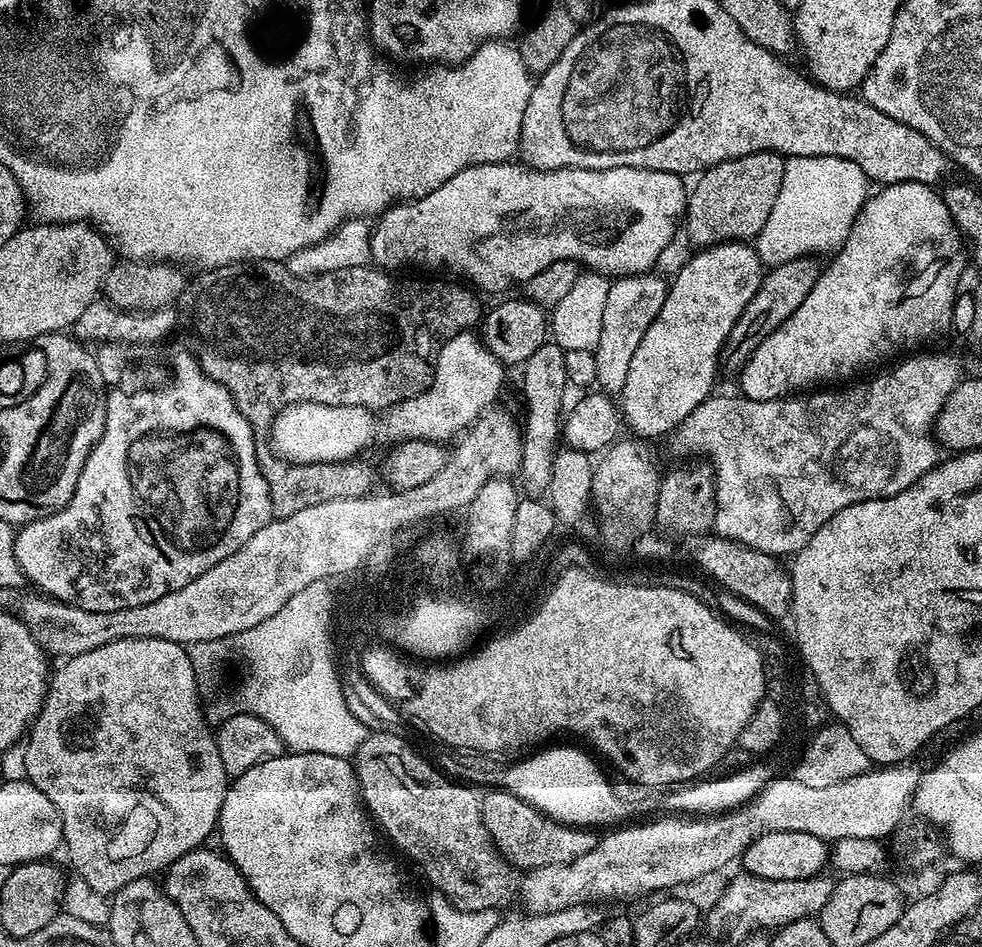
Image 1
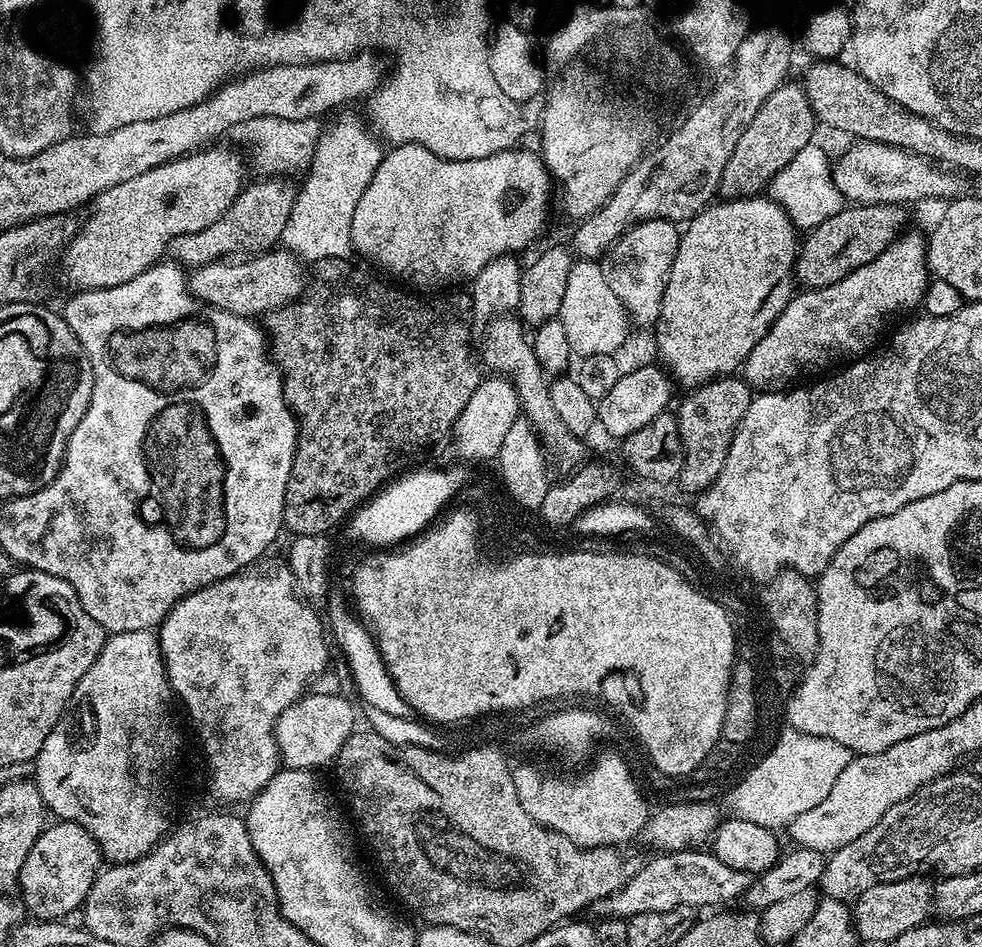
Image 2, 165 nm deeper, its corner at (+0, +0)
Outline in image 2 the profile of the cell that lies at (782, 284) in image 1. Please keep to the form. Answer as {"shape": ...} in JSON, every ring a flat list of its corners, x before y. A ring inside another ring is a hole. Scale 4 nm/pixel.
{"shape":[[903,203,898,204,859,204,855,206,845,206,838,214,834,214,834,218,826,218,826,222,822,222,818,227,811,229,807,233,808,236,803,237,802,243,799,245,796,255,795,279,804,283,805,289,825,288,826,286,834,286,834,282,842,282,842,278,846,278,846,274,850,274,854,270,858,270,862,266,866,266,870,262,874,262,874,258,878,258,888,247,896,241,897,236,905,231,904,223,908,220,909,210]]}

